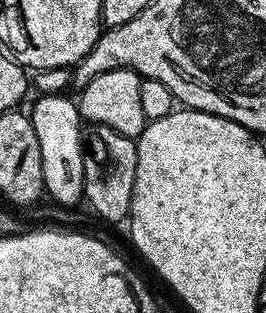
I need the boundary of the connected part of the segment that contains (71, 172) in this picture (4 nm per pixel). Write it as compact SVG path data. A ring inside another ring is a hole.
M38 95L33 104L31 119L35 126L35 138L39 138L39 150L43 154L43 182L48 199L53 199L54 205L69 204L65 206L77 206L82 203L85 194L85 183L83 182L83 150L81 141L83 139L83 121L81 111L68 95L43 96Z

